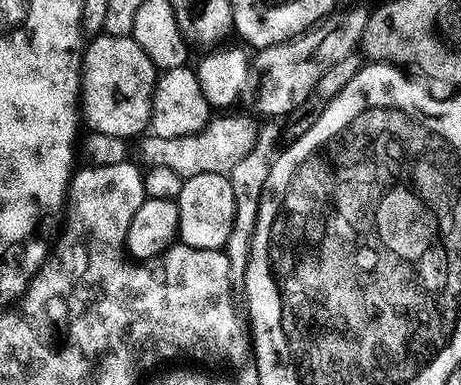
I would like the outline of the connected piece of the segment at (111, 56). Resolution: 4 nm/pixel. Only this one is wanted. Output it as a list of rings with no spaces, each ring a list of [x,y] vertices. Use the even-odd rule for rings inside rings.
[[[100,33],[92,39],[93,42],[84,47],[81,60],[81,97],[79,99],[79,114],[89,125],[88,129],[95,133],[105,133],[107,136],[121,137],[126,140],[136,139],[149,130],[151,116],[151,100],[153,89],[159,77],[159,71],[153,66],[143,48],[132,37],[111,36]]]

